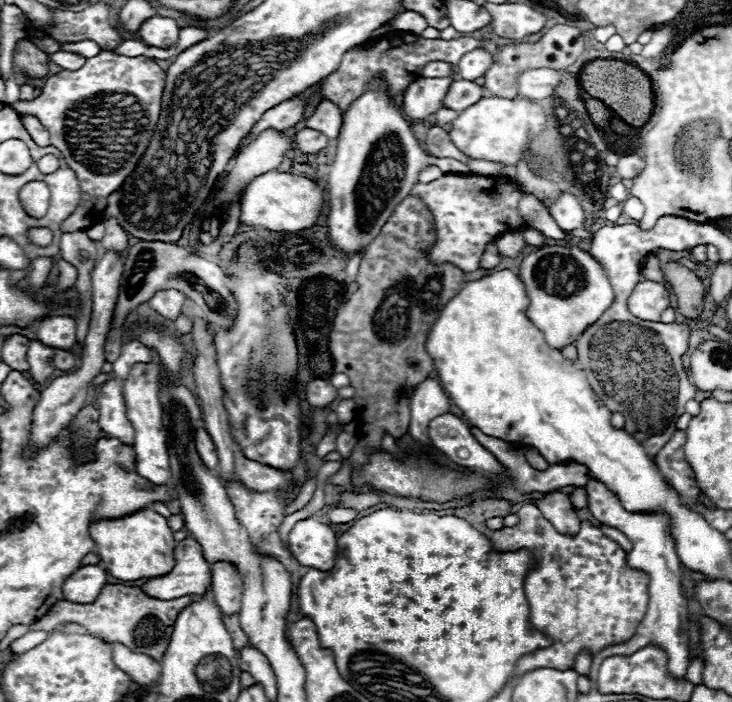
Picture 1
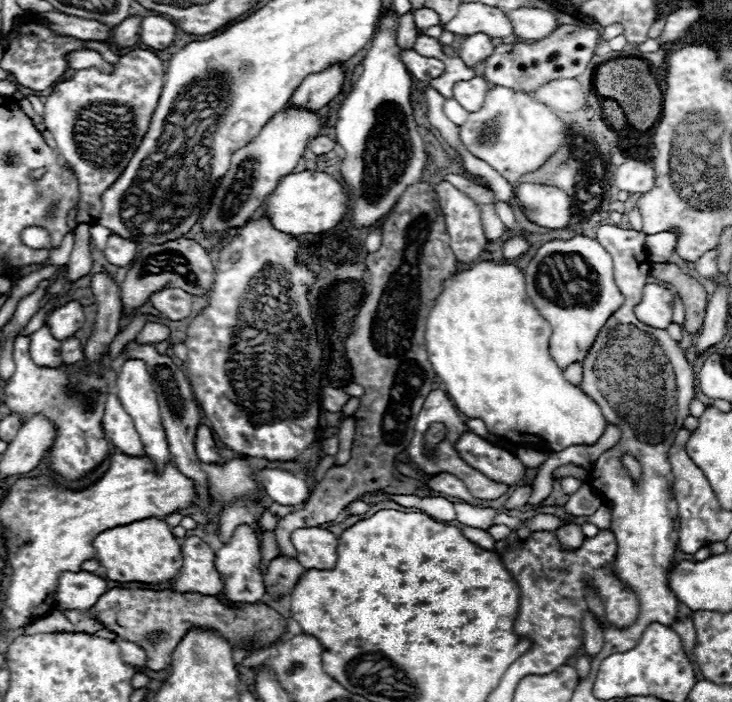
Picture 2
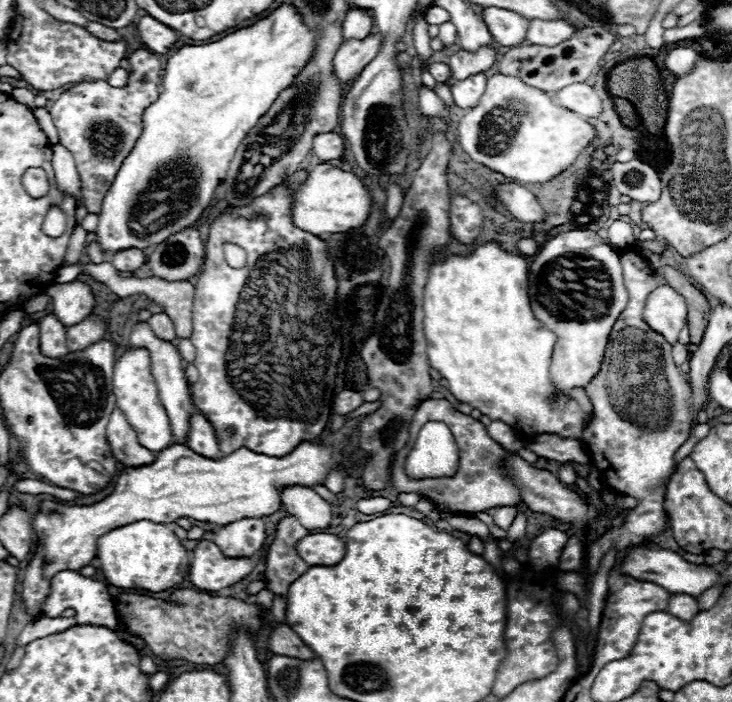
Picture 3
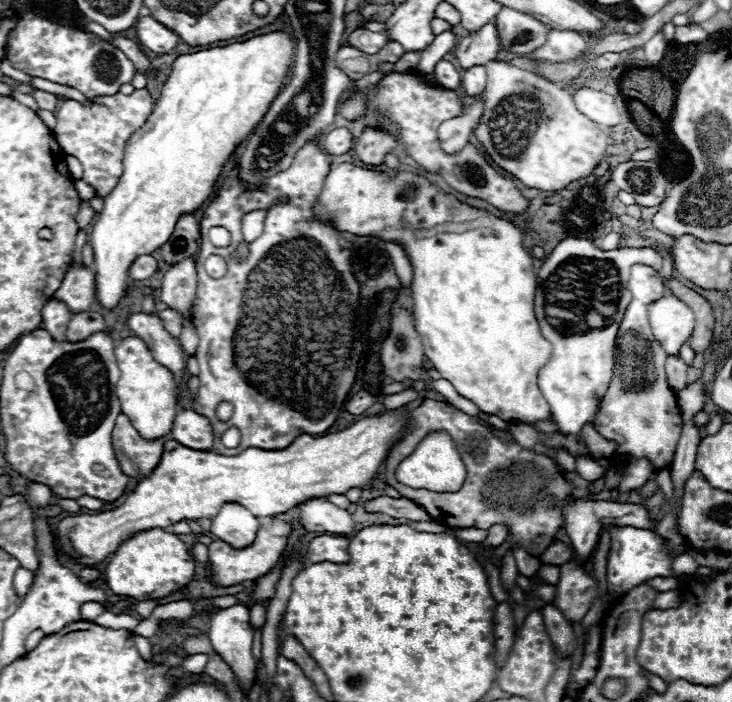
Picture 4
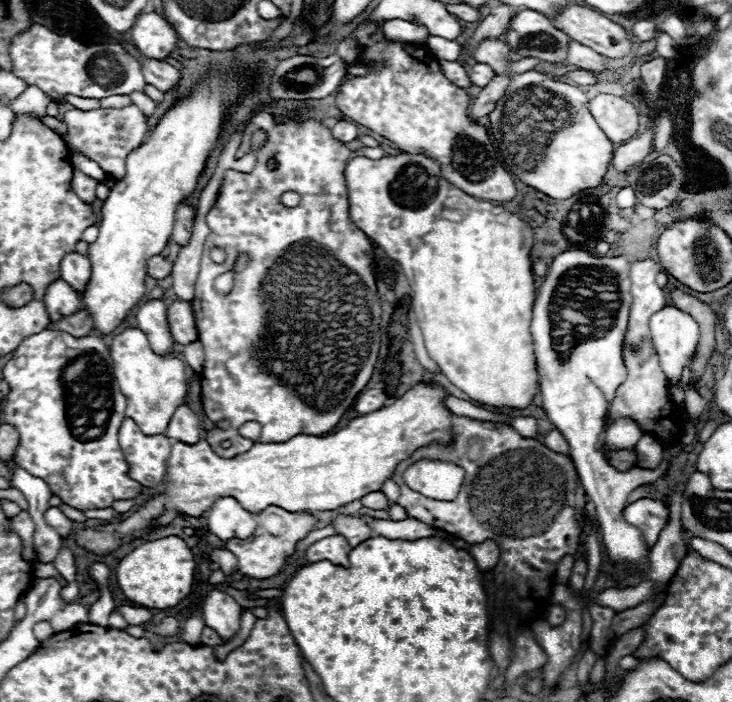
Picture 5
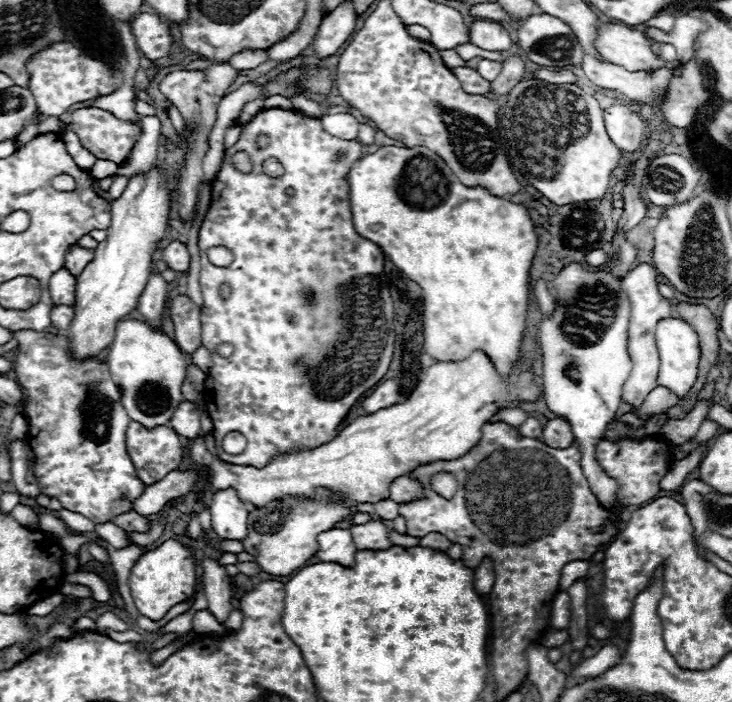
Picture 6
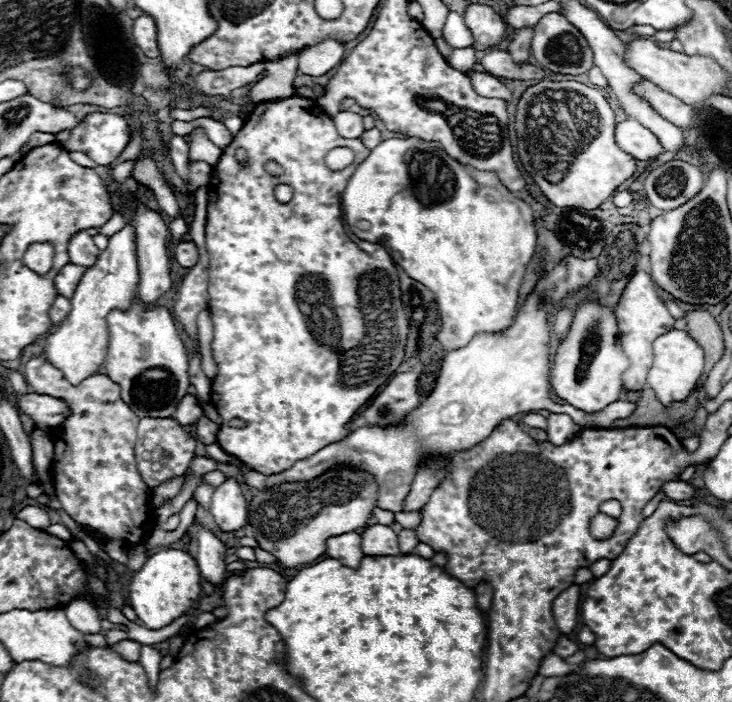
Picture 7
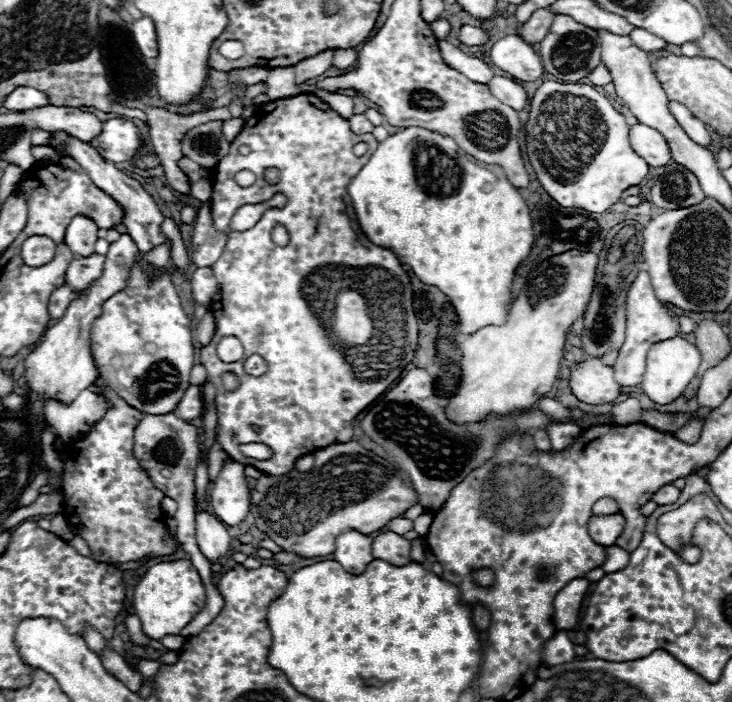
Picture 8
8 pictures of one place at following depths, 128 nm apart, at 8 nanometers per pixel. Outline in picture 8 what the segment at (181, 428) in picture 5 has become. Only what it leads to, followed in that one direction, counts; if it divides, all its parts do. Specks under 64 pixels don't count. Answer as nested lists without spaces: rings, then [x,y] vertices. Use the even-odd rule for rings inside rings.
[[[190,386],[184,392],[184,396],[182,396],[182,400],[180,400],[180,404],[178,404],[178,408],[174,412],[182,420],[192,420],[192,418],[202,416],[204,414],[204,400],[202,400],[200,386]]]

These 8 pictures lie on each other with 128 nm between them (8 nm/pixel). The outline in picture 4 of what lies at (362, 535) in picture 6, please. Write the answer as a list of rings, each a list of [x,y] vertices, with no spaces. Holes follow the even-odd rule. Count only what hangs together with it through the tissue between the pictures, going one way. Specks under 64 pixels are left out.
[[[308,500],[298,506],[300,522],[310,532],[332,532],[332,534],[352,534],[354,520],[352,514],[330,504],[328,500]]]

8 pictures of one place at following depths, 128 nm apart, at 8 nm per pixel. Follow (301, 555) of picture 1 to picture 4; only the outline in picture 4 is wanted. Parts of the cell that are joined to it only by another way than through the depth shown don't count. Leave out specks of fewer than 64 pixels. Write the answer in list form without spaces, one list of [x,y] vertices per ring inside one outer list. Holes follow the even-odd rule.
[[[322,534],[316,536],[306,552],[306,558],[316,564],[324,560],[332,560],[334,564],[346,564],[350,560],[348,556],[348,544],[350,540],[344,536],[332,536],[332,534]]]

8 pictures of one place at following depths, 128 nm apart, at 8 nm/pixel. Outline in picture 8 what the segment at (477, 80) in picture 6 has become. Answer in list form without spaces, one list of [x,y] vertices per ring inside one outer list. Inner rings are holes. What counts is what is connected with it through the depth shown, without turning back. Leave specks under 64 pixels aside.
[[[494,76],[494,78],[488,82],[488,86],[492,88],[492,94],[494,94],[500,102],[512,106],[512,108],[518,110],[518,112],[524,110],[524,108],[530,104],[530,98],[528,98],[526,90],[524,90],[520,84],[516,84],[512,78]]]

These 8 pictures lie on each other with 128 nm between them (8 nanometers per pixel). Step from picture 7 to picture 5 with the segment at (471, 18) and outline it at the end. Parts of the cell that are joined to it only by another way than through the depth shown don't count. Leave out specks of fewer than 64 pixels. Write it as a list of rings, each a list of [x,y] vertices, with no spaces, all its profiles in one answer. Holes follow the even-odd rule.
[[[486,38],[486,40],[480,42],[480,46],[478,46],[478,50],[476,50],[476,62],[492,64],[492,68],[496,68],[496,74],[508,72],[508,70],[510,70],[510,68],[506,66],[506,62],[510,60],[510,58],[508,58],[508,52],[510,52],[508,44],[502,42],[500,38],[496,38],[496,40]]]

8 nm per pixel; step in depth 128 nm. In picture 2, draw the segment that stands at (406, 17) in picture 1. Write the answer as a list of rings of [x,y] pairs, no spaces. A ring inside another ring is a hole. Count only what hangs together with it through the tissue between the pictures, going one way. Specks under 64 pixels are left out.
[[[422,8],[422,10],[414,12],[414,22],[416,22],[418,28],[426,30],[426,28],[430,28],[434,24],[440,24],[440,16],[432,8]]]

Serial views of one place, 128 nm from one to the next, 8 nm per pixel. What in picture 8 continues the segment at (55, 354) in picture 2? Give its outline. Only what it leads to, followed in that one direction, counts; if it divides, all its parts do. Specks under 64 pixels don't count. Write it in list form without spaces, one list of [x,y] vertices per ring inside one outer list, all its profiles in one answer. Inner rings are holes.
[[[102,254],[74,258],[66,270],[66,284],[72,284],[72,288],[76,292],[84,290],[88,284],[92,284],[94,280],[98,280],[102,276],[104,262],[106,262],[106,256],[102,256]]]

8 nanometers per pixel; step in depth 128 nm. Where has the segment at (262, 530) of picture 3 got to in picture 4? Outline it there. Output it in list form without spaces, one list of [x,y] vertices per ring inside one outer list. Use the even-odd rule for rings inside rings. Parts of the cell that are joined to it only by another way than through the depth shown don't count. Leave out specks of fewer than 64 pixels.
[[[226,502],[212,518],[210,532],[216,538],[232,544],[234,548],[246,548],[256,538],[258,526],[258,518],[252,516],[244,506],[236,502]]]

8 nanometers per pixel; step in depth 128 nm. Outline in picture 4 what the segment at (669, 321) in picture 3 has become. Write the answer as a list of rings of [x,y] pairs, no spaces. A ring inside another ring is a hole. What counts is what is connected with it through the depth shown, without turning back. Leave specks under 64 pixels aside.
[[[668,292],[648,306],[648,318],[652,334],[662,344],[664,352],[668,356],[678,356],[682,344],[686,344],[694,332],[692,310]]]

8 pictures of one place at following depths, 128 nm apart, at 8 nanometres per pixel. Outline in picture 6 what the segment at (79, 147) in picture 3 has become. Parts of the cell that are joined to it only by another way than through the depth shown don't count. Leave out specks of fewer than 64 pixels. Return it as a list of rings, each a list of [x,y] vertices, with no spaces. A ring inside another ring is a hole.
[[[100,108],[74,110],[70,126],[80,138],[80,144],[98,160],[112,160],[116,164],[126,160],[138,138],[138,128],[134,124],[122,122]]]

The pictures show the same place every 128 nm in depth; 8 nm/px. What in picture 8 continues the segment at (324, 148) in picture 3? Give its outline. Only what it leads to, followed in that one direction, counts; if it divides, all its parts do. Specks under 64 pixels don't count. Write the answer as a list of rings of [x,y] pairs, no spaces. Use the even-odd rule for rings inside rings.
[[[354,114],[348,118],[348,122],[352,124],[352,132],[356,132],[356,134],[366,134],[366,132],[372,132],[372,128],[374,128],[364,114]]]

